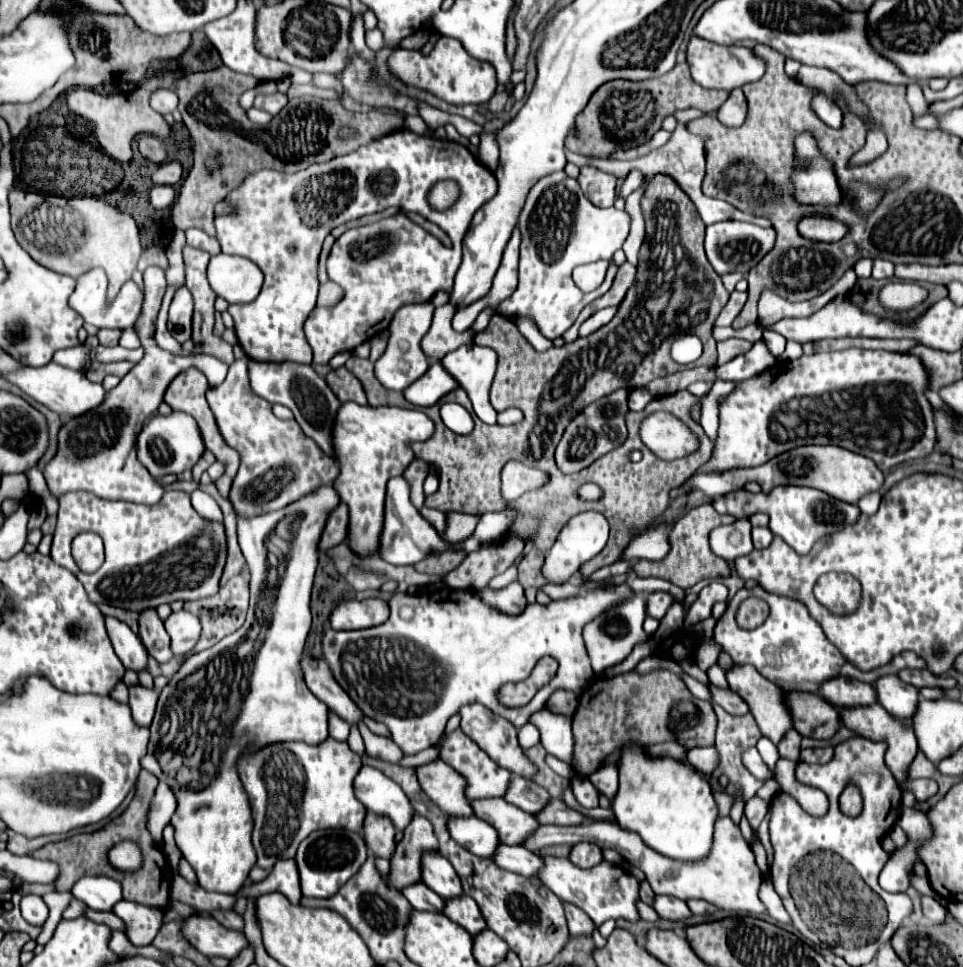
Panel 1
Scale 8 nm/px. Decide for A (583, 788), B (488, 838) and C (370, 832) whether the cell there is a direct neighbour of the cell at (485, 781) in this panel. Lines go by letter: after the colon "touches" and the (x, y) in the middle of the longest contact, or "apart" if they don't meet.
A: apart
B: apart
C: apart

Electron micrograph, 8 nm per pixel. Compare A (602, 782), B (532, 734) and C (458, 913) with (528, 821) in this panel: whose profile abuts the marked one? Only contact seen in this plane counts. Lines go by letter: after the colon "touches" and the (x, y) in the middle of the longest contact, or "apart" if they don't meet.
A: apart
B: apart
C: apart

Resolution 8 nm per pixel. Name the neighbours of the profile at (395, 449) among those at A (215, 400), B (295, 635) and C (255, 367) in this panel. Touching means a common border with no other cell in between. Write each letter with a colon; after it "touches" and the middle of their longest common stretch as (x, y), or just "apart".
A: touches (338, 468)
B: touches (336, 492)
C: touches (331, 429)

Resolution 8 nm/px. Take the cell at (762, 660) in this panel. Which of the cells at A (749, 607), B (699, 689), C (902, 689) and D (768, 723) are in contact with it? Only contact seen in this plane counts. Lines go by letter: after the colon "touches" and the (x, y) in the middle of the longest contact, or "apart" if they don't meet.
A: touches (764, 619)
B: apart
C: touches (884, 675)
D: touches (760, 674)

